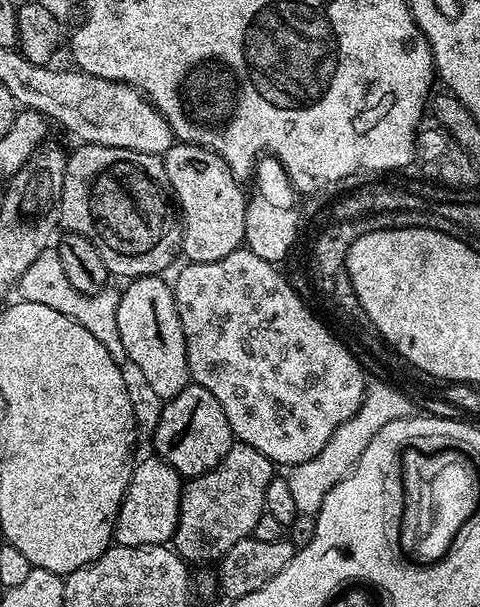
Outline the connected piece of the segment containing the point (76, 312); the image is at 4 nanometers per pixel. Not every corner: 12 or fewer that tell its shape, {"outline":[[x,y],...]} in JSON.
{"outline":[[58,251],[25,270],[18,295],[76,320],[127,370],[119,292],[79,292]]}

